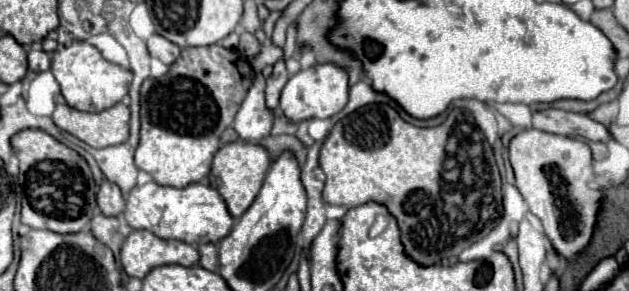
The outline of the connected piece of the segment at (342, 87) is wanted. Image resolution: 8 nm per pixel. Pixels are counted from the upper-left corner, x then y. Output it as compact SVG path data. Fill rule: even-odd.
M331 62L315 64L307 70L297 72L289 78L281 94L281 112L293 120L309 120L309 118L331 118L335 116L349 100L349 74L345 68L339 68Z

